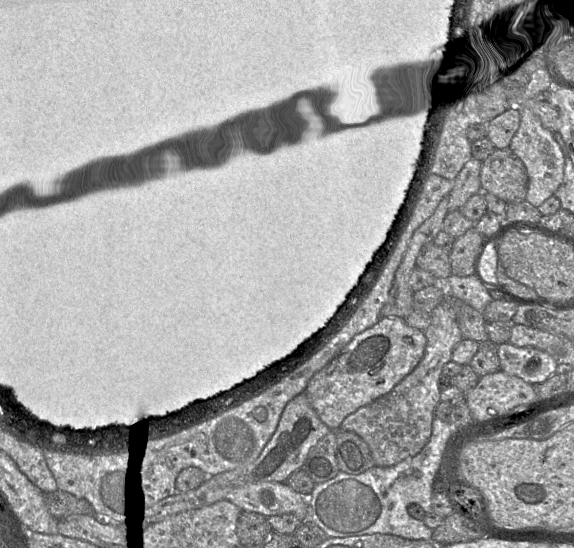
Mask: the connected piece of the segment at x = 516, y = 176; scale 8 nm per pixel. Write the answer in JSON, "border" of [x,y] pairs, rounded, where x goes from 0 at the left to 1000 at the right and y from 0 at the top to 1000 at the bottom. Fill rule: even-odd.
{"border":[[[889,270],[864,272],[841,296],[838,349],[885,370],[916,365],[920,319],[909,294]]]}

